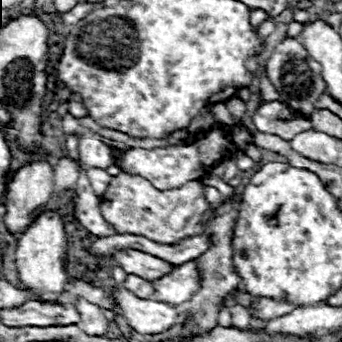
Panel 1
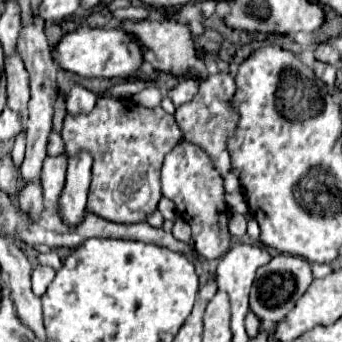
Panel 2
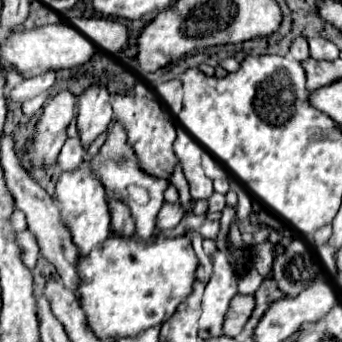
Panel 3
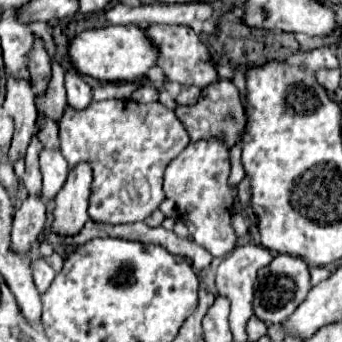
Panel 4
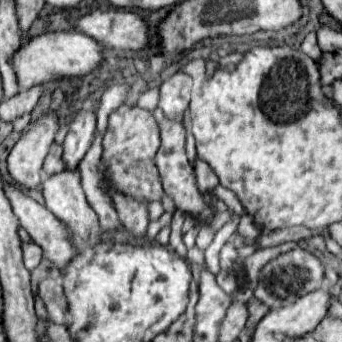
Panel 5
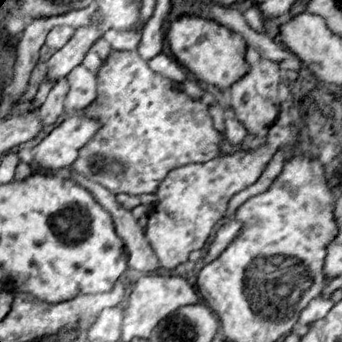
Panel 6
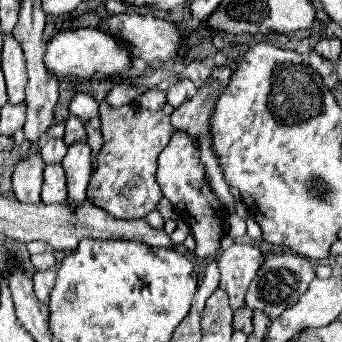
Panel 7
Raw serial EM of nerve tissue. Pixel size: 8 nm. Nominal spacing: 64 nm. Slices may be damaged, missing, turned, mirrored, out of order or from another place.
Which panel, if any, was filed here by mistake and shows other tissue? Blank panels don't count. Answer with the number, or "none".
none

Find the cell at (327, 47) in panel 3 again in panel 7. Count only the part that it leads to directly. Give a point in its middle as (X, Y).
(330, 49)

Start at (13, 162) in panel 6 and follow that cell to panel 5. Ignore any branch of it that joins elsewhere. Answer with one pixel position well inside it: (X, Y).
(51, 292)

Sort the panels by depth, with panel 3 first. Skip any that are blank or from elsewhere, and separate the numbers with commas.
3, 5, 1, 7, 2, 4, 6

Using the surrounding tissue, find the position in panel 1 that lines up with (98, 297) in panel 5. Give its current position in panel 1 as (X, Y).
(286, 260)

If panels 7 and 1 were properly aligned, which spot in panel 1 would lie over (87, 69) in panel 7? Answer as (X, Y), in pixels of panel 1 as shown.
(59, 241)

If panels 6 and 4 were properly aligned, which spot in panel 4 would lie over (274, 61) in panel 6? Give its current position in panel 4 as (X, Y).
(183, 21)

